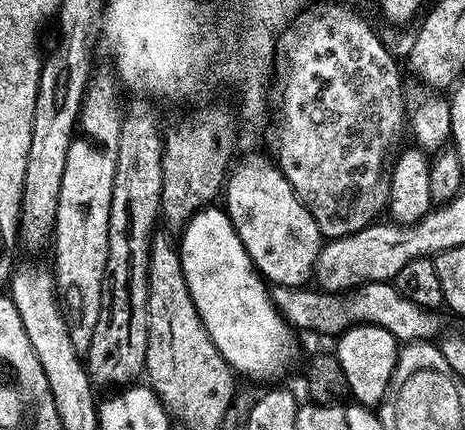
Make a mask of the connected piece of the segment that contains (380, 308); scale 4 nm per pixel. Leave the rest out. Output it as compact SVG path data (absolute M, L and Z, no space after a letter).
M389 281L363 283L343 292L308 292L307 287L291 288L281 284L272 284L270 291L278 314L287 324L291 324L296 330L319 332L324 338L339 337L347 328L359 324L373 324L382 330L390 330L397 342L432 342L441 335L441 313L418 306L413 300L402 295L395 283Z

